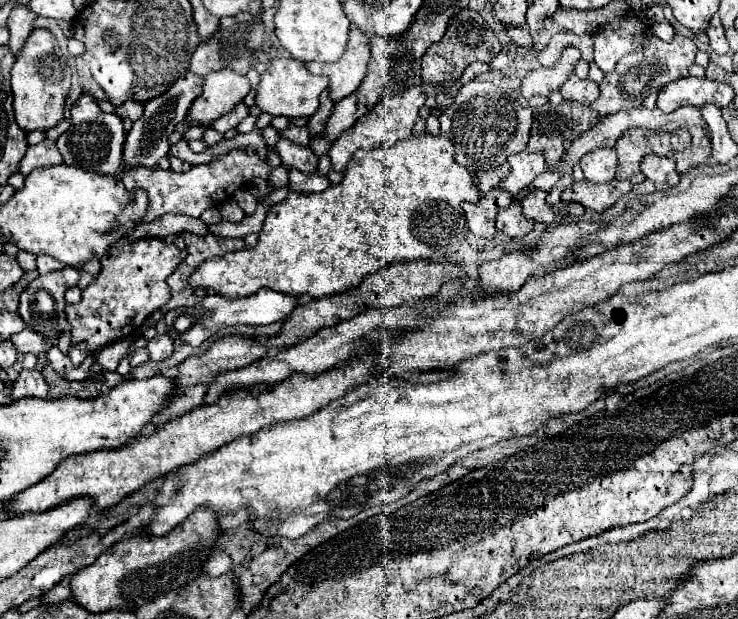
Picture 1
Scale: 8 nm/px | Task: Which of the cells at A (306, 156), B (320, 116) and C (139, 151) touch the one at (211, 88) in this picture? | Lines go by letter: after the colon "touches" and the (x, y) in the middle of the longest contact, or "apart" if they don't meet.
A: apart
B: apart
C: touches (197, 97)

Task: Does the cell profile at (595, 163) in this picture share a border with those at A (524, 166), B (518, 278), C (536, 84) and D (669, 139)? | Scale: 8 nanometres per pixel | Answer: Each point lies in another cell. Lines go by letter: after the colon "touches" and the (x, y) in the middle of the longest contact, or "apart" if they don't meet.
A: apart
B: apart
C: apart
D: touches (617, 161)

